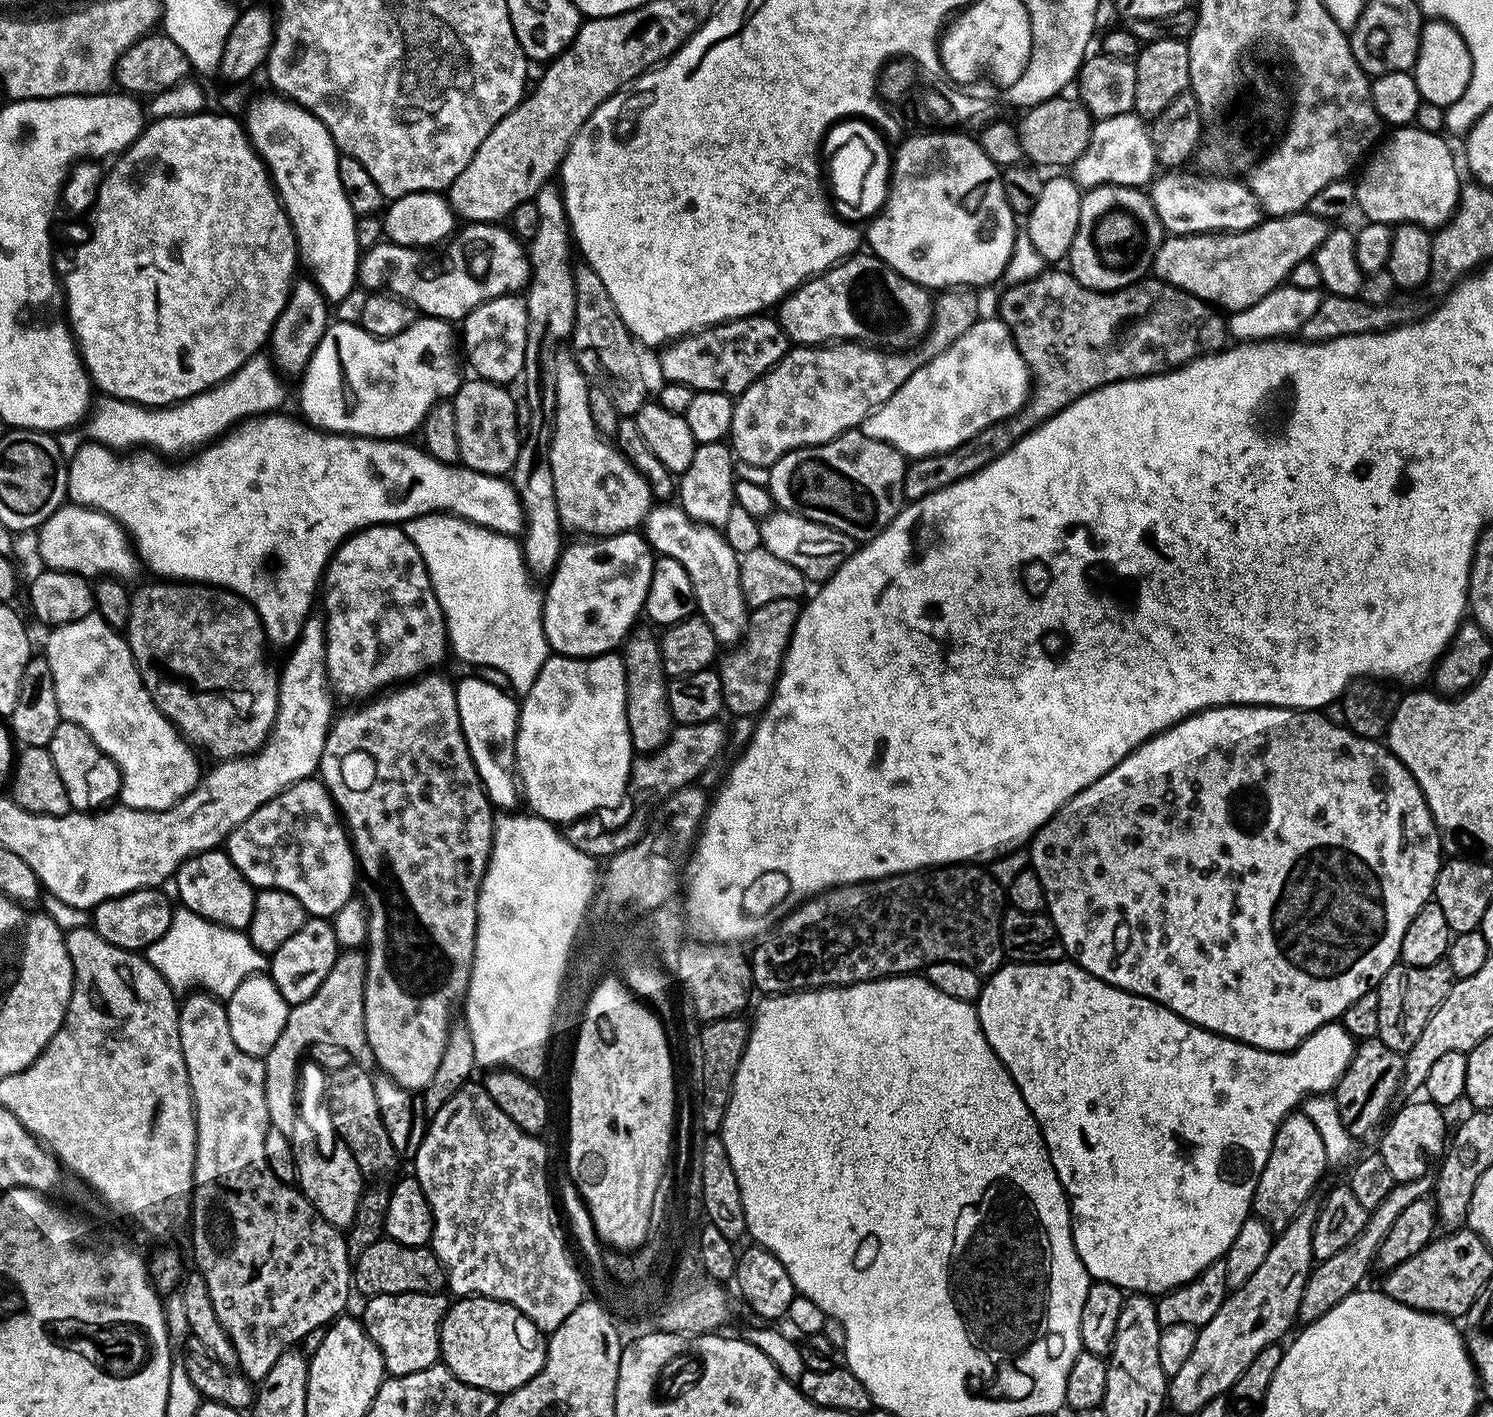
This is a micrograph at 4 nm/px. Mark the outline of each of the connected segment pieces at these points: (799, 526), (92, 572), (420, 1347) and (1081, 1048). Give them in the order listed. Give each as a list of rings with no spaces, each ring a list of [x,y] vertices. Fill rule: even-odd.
[[[773,510],[760,520],[760,542],[763,548],[770,550],[782,562],[790,562],[809,581],[823,582],[832,574],[832,569],[843,562],[845,556],[851,556],[858,544],[850,536],[843,536],[830,526],[810,522],[797,512]]]
[[[61,504],[46,522],[35,529],[36,552],[45,569],[57,572],[76,572],[89,578],[115,578],[131,581],[138,569],[138,557],[123,528],[104,512],[85,508],[82,504]]]
[[[407,1292],[371,1297],[364,1308],[366,1334],[378,1346],[388,1376],[405,1376],[426,1370],[440,1360],[440,1324],[448,1311],[449,1297],[434,1292]]]
[[[1067,959],[1059,960],[1057,964],[1005,963],[997,972],[991,973],[987,977],[984,989],[980,991],[980,999],[976,1001],[974,1007],[976,1009],[976,1015],[980,1018],[980,1025],[984,1031],[986,1042],[994,1050],[997,1058],[1006,1066],[1006,1070],[1012,1076],[1012,1081],[1018,1086],[1018,1090],[1022,1094],[1026,1106],[1030,1106],[1030,1110],[1042,1130],[1044,1141],[1046,1142],[1046,1150],[1050,1154],[1050,1162],[1054,1162],[1054,1170],[1062,1182],[1065,1194],[1068,1195],[1068,1202],[1072,1209],[1072,1237],[1074,1238],[1074,1246],[1086,1266],[1089,1277],[1093,1281],[1101,1280],[1107,1284],[1118,1286],[1128,1294],[1163,1294],[1169,1292],[1193,1280],[1202,1270],[1206,1270],[1206,1266],[1210,1266],[1216,1260],[1222,1260],[1224,1258],[1224,1255],[1230,1250],[1234,1238],[1238,1238],[1238,1230],[1242,1230],[1242,1222],[1249,1219],[1250,1213],[1253,1211],[1256,1183],[1266,1166],[1266,1158],[1270,1158],[1270,1150],[1272,1149],[1274,1134],[1278,1130],[1278,1126],[1284,1121],[1285,1116],[1303,1101],[1307,1091],[1305,1088],[1311,1082],[1312,1076],[1316,1076],[1315,1091],[1317,1093],[1331,1093],[1335,1089],[1336,1083],[1339,1082],[1340,1075],[1344,1073],[1346,1066],[1351,1062],[1354,1051],[1352,1035],[1346,1031],[1343,1024],[1333,1022],[1331,1024],[1324,1024],[1316,1032],[1310,1033],[1305,1040],[1300,1041],[1300,1045],[1297,1048],[1292,1049],[1289,1053],[1267,1052],[1261,1048],[1244,1044],[1241,1040],[1231,1040],[1229,1036],[1220,1036],[1217,1032],[1211,1032],[1205,1028],[1200,1028],[1197,1024],[1191,1024],[1189,1020],[1183,1020],[1178,1014],[1174,1014],[1169,1008],[1163,1008],[1161,1004],[1154,1003],[1150,998],[1135,996],[1132,992],[1127,992],[1121,988],[1114,987],[1113,984],[1102,982],[1097,976],[1091,976],[1079,964],[1069,962]]]

